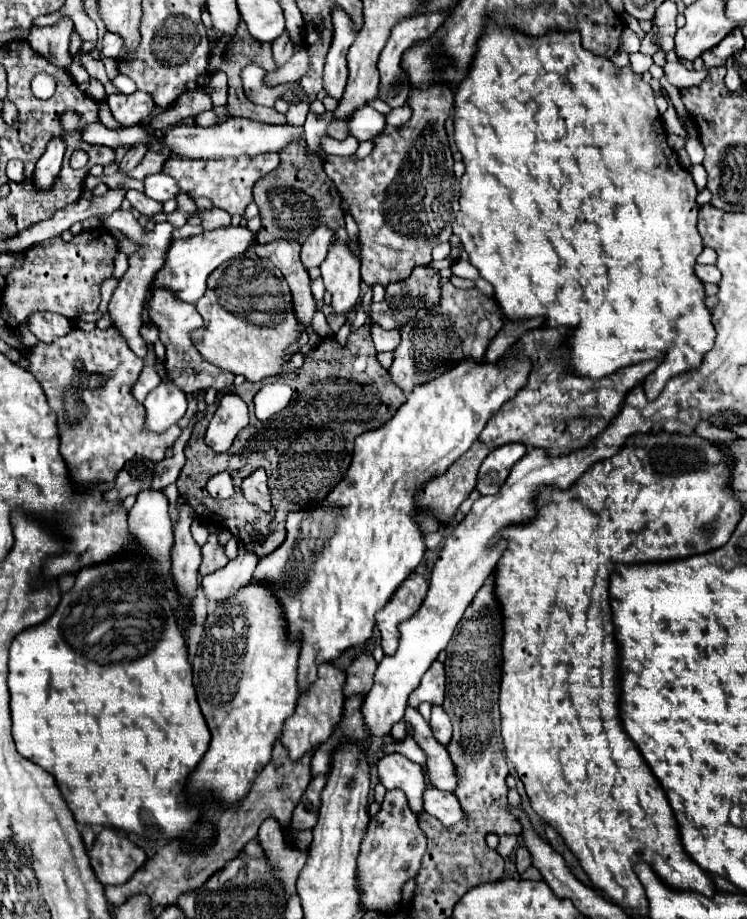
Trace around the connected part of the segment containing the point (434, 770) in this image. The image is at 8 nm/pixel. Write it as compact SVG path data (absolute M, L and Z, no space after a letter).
M406 708L404 720L412 724L412 728L414 728L414 740L418 742L418 746L428 756L426 770L428 770L430 782L438 790L454 792L456 786L458 786L458 776L456 776L456 768L454 768L454 764L450 760L448 750L438 740L434 740L430 726L426 724L426 720L420 716L420 712L416 708Z

